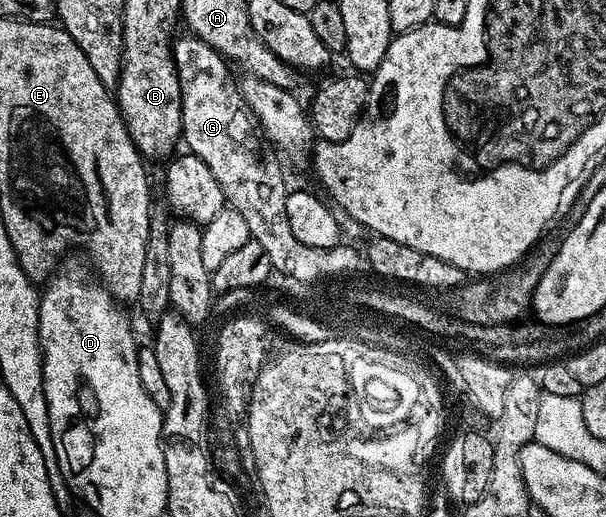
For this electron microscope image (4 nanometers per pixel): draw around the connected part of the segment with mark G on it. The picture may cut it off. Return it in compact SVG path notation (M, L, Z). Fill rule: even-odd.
M184 33L184 36L177 38L172 44L172 56L176 58L176 72L178 73L178 81L180 82L180 100L182 101L182 129L184 134L182 136L182 143L191 154L197 155L202 161L206 161L206 165L210 165L210 173L214 173L214 177L218 177L218 185L222 185L222 193L224 194L224 201L227 206L238 209L238 213L242 213L242 218L246 220L246 225L250 229L252 234L251 239L258 241L258 245L262 245L262 249L266 249L266 257L270 257L270 265L273 272L279 273L286 278L294 278L295 281L304 282L307 284L319 284L321 281L332 281L337 277L348 277L351 271L356 271L362 267L362 255L355 251L352 247L344 247L345 245L337 245L331 247L329 251L326 249L310 249L310 245L302 245L302 241L298 241L298 237L294 237L294 232L290 230L290 221L286 221L286 197L290 190L289 184L284 184L284 171L280 168L280 163L275 159L277 156L273 154L267 146L260 147L262 144L261 136L258 134L257 128L254 126L254 116L251 111L248 110L247 103L244 102L244 98L240 96L238 90L237 80L232 80L232 75L229 64L226 62L223 55L220 55L210 45L206 45L206 41L199 39L197 35L191 33Z

